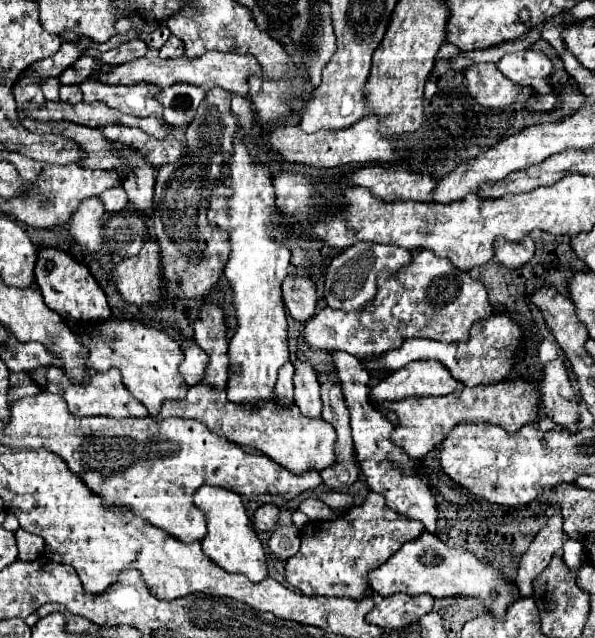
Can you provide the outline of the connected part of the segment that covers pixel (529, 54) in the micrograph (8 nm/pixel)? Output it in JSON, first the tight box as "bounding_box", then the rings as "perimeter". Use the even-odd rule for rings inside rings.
{"bounding_box":[497,50,559,112],"perimeter":[[[521,50],[521,52],[511,52],[503,56],[497,62],[497,68],[513,82],[521,86],[531,86],[535,94],[541,98],[533,106],[533,110],[543,112],[543,110],[553,110],[559,106],[559,100],[555,98],[555,92],[549,86],[549,76],[553,72],[551,60],[541,52],[541,50]]]}

